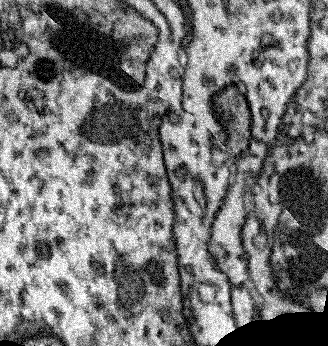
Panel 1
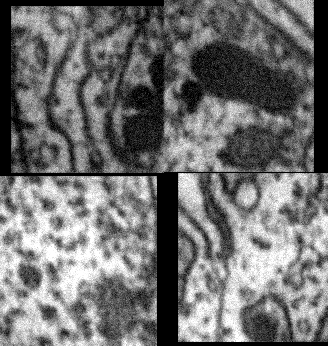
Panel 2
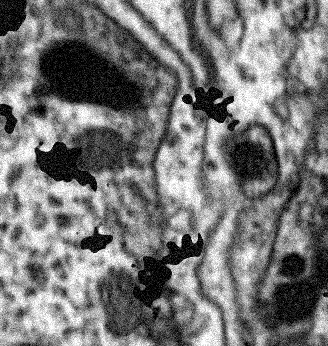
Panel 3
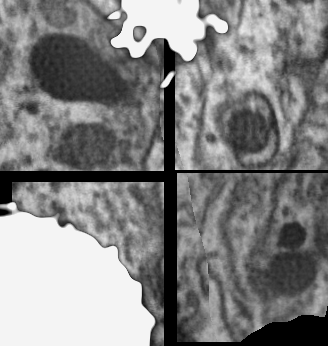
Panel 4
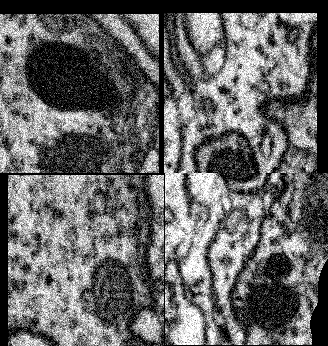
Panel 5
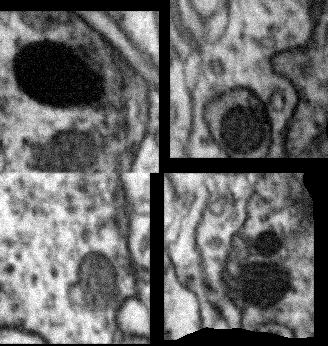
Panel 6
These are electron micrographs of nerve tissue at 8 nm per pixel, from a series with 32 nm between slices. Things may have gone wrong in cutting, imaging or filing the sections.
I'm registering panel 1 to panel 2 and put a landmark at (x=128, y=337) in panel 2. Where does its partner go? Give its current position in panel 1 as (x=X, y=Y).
(x=141, y=309)

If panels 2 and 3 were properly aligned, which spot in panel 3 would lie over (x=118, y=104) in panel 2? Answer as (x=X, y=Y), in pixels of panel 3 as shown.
(x=271, y=272)

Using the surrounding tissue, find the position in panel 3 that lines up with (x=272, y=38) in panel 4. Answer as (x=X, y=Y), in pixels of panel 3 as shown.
(x=272, y=67)

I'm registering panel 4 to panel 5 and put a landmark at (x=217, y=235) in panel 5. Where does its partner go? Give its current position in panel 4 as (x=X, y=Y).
(x=229, y=207)

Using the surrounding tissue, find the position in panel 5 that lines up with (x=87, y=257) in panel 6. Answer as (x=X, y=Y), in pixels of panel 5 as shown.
(x=103, y=263)

